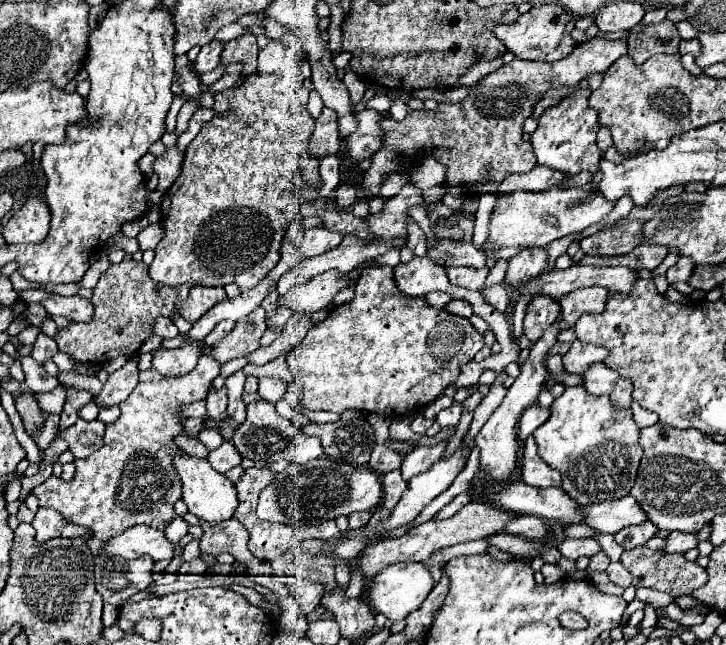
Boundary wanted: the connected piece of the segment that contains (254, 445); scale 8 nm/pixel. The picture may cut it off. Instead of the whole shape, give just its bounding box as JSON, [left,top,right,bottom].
[232,400,324,464]

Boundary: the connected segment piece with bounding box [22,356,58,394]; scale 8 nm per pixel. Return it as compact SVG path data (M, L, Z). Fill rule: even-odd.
M24 356L22 358L22 370L24 370L24 376L26 376L26 384L36 392L36 394L42 394L42 392L50 392L58 386L58 380L54 376L50 376L42 364L34 362L34 358L30 356Z

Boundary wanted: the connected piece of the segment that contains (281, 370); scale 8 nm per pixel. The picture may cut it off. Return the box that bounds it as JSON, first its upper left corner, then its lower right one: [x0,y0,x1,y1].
[242,356,293,383]

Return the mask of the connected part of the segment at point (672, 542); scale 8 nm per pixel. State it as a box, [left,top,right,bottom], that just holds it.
[664,532,698,552]

